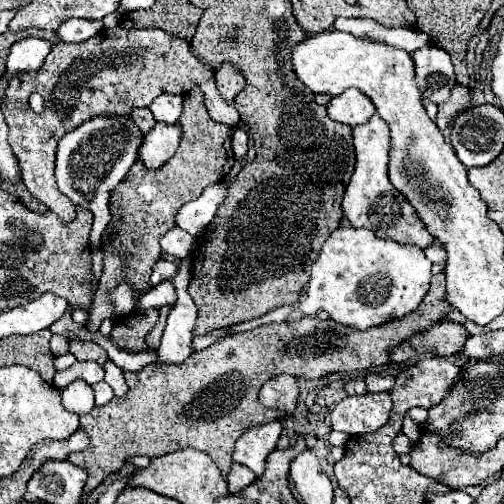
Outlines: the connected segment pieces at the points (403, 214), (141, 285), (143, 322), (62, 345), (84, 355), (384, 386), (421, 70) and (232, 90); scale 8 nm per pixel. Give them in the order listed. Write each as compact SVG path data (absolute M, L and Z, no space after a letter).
M374 114L366 124L352 128L352 140L356 150L356 168L342 198L342 218L350 222L350 226L370 228L378 234L378 238L392 238L400 244L416 244L422 250L428 248L434 242L434 238L428 234L422 220L416 216L414 208L388 182L388 126L380 120L380 116Z
M190 90L188 94L184 94L184 110L178 124L182 128L182 138L180 146L176 148L176 154L160 170L154 172L148 172L142 166L142 162L136 162L132 170L128 170L128 178L124 178L124 182L120 182L120 186L112 190L110 198L112 220L102 234L102 248L106 256L104 256L102 278L90 310L90 322L88 322L90 332L96 332L104 318L112 318L108 292L118 284L122 276L132 280L132 286L138 296L142 294L142 290L150 288L150 274L160 258L158 242L170 228L174 228L176 210L180 210L180 206L200 196L204 188L208 188L210 184L222 180L234 166L230 148L234 130L208 116L200 90Z
M136 310L128 316L120 316L114 320L114 328L110 332L110 342L126 352L146 352L146 334L158 320L158 310Z
M52 336L52 340L50 340L50 350L52 350L54 356L68 354L68 338L64 338L64 336Z
M72 338L70 340L70 352L76 356L76 360L80 362L86 362L86 360L92 360L92 362L98 362L98 364L104 364L108 360L108 354L106 350L102 350L98 344L94 342L88 342L88 340L80 340L80 338Z
M372 374L366 378L366 386L368 386L368 392L388 392L394 386L394 378Z
M436 46L420 48L412 54L416 64L416 84L422 92L422 98L432 100L424 102L424 108L428 116L434 120L436 116L436 104L442 104L448 100L450 90L456 86L456 74L450 56Z
M220 64L216 70L214 70L214 76L216 76L216 84L218 84L218 90L222 92L224 100L232 102L236 98L236 94L244 88L244 74L234 66L234 64Z

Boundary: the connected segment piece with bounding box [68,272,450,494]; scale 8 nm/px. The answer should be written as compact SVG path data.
M444 272L432 276L430 290L418 310L370 330L350 330L332 320L300 318L228 336L206 350L194 352L180 366L148 364L138 374L126 372L128 394L124 398L112 398L108 404L80 416L80 428L90 436L90 446L70 454L68 462L86 468L88 494L108 474L118 472L132 454L154 458L182 448L196 448L206 452L228 474L234 442L242 432L282 418L278 410L260 406L258 392L264 382L284 370L290 370L294 378L318 380L334 372L356 372L388 364L390 350L404 338L446 318L450 304L444 302L444 286Z

